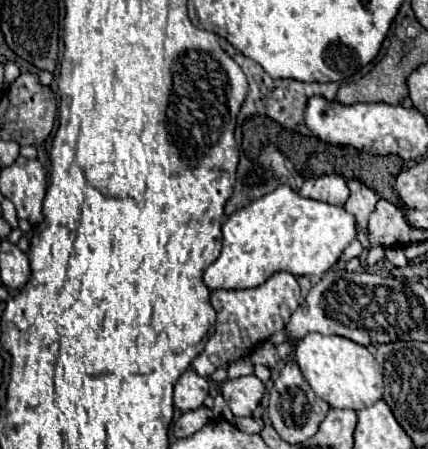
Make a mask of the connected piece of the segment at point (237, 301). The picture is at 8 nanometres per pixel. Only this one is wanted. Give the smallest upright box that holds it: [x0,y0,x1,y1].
[193,272,301,378]

